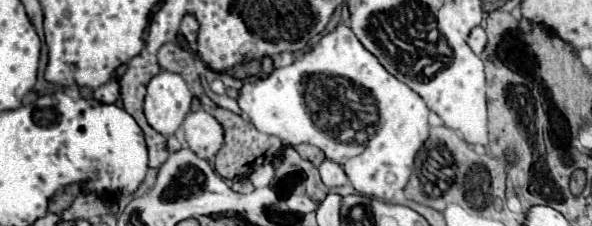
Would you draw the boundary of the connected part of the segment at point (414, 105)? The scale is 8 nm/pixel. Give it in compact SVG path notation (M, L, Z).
M342 23L334 31L324 35L318 43L314 43L312 49L298 57L294 63L278 67L272 73L258 77L256 81L246 81L238 91L238 105L258 131L276 135L286 145L310 143L320 147L330 161L338 163L344 169L354 189L362 193L360 195L376 197L382 201L392 201L394 195L406 187L418 149L426 139L432 139L430 128L446 127L442 117L428 109L422 97L414 93L406 83L390 75L380 65L380 61L364 49L352 29Z

